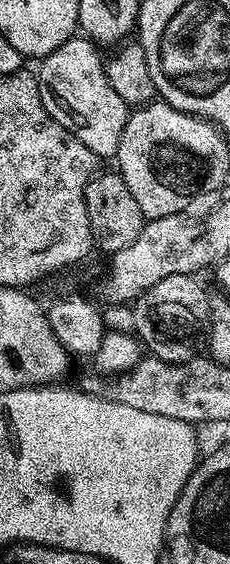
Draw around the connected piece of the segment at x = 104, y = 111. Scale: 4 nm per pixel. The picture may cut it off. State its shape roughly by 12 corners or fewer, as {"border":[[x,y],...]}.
{"border":[[75,34],[40,57],[49,117],[113,158],[131,108],[98,45]]}

